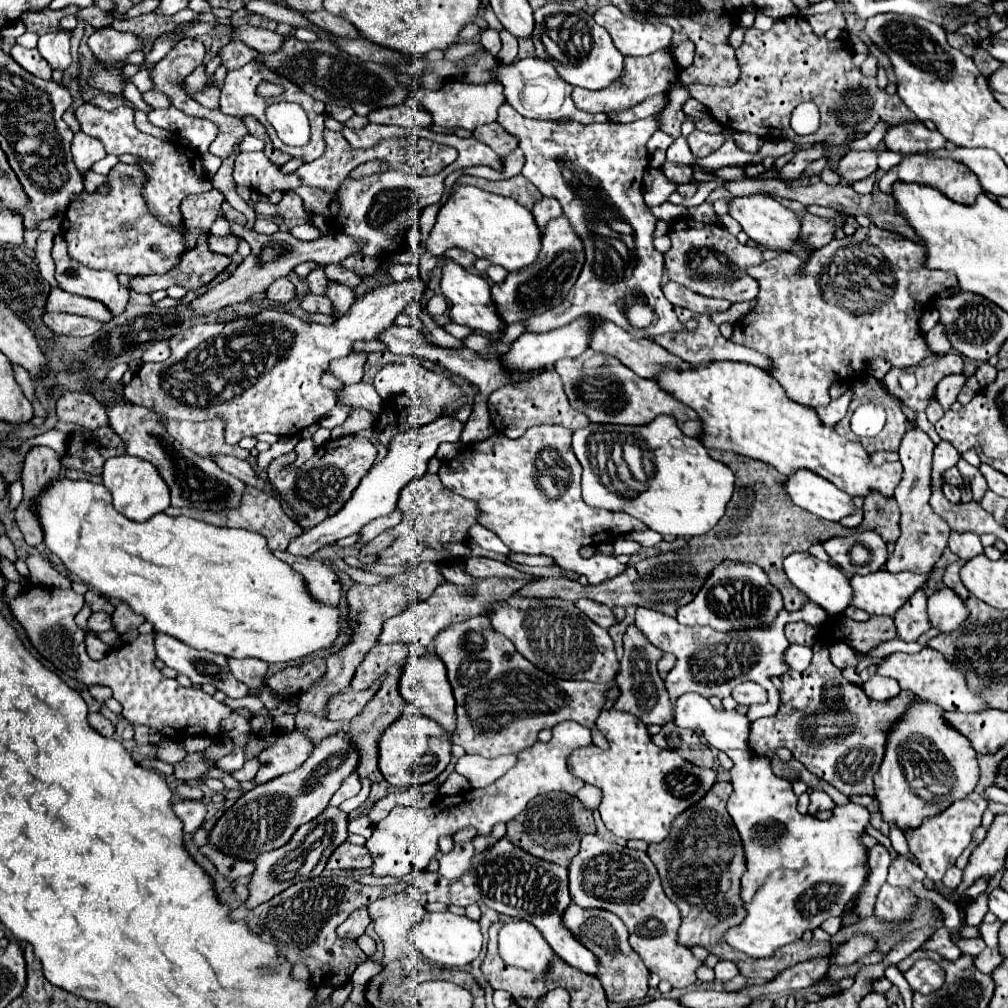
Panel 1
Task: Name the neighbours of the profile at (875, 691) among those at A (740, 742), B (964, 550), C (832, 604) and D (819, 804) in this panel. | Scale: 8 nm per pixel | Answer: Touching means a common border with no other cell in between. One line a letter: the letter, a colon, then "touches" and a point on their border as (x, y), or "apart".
A: apart
B: apart
C: apart
D: apart

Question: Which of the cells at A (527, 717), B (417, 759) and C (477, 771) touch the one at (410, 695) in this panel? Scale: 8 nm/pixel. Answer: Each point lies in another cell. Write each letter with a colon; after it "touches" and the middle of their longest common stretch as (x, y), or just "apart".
A: touches (451, 688)
B: touches (435, 722)
C: apart

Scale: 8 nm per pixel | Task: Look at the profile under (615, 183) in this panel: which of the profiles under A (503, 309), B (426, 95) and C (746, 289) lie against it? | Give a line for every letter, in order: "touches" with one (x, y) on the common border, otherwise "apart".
A: touches (577, 275)
B: touches (497, 111)
C: touches (663, 261)

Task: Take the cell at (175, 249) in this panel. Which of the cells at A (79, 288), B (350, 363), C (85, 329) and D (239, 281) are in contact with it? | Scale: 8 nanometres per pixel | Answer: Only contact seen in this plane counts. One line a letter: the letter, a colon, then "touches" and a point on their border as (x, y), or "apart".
A: touches (80, 262)
B: apart
C: apart
D: apart

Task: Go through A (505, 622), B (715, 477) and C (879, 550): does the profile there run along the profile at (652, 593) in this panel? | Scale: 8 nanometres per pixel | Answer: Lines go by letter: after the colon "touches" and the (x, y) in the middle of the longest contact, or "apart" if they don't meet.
A: touches (543, 598)
B: touches (727, 501)
C: touches (835, 536)

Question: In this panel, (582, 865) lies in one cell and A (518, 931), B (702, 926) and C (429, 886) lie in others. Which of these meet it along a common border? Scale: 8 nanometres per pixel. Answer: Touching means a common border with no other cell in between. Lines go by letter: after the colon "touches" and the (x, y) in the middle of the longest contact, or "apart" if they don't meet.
A: apart
B: touches (669, 900)
C: touches (568, 885)

